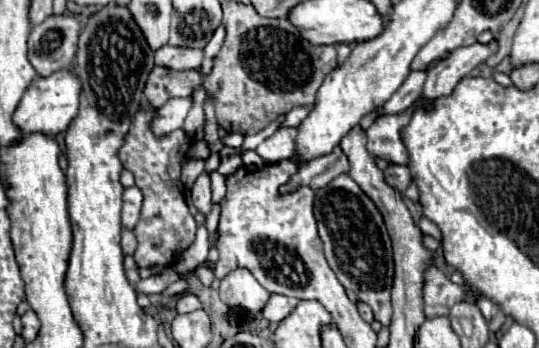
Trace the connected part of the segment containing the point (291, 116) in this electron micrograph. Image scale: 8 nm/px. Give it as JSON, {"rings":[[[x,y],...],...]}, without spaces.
{"rings":[[[297,107],[297,109],[289,111],[289,113],[285,115],[281,127],[297,127],[297,125],[307,117],[309,111],[311,111],[311,107]]]}

